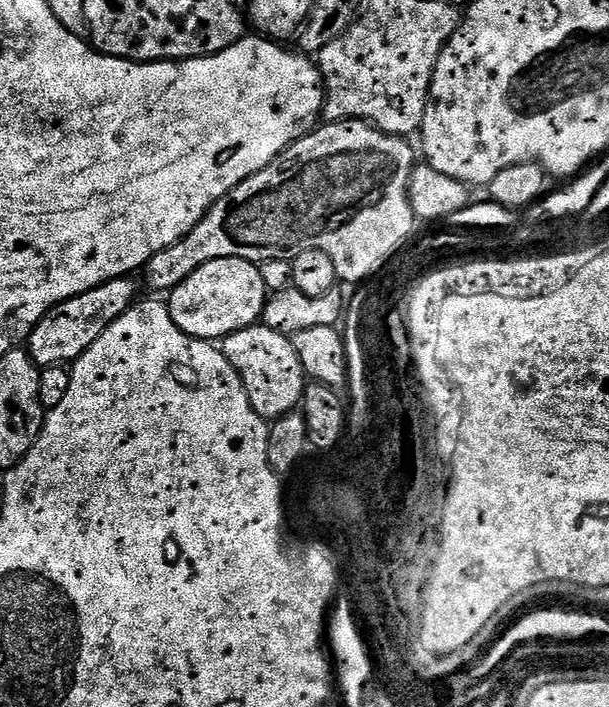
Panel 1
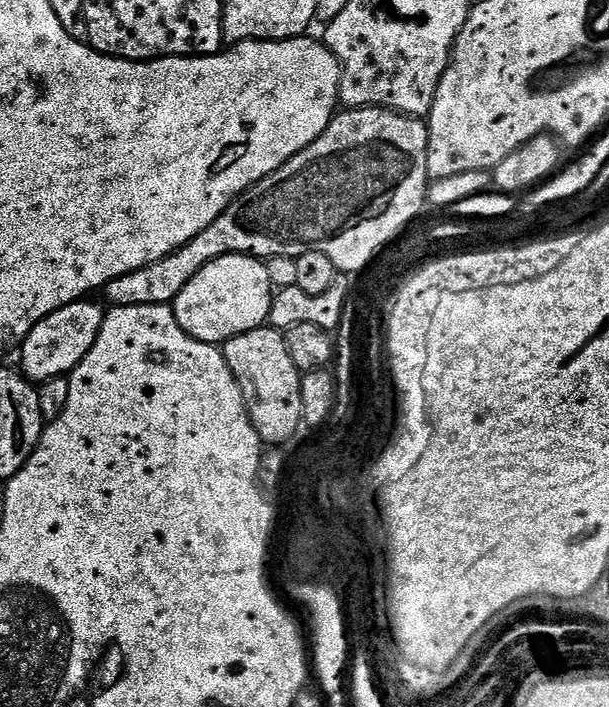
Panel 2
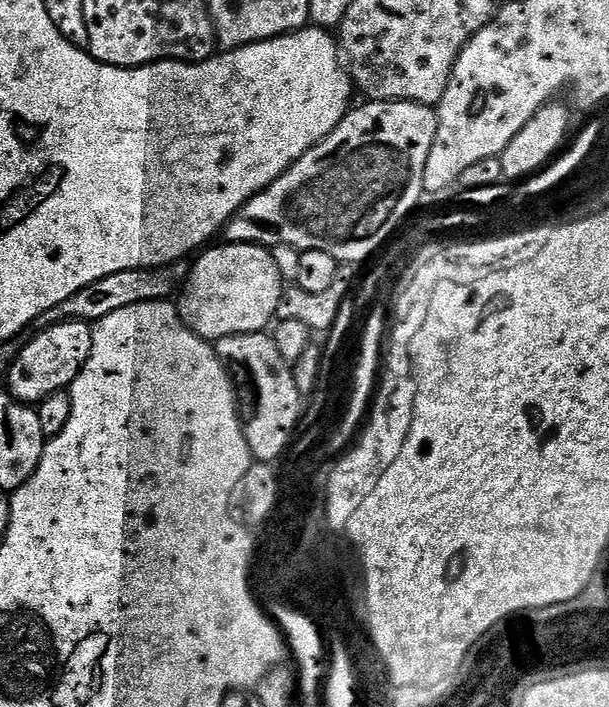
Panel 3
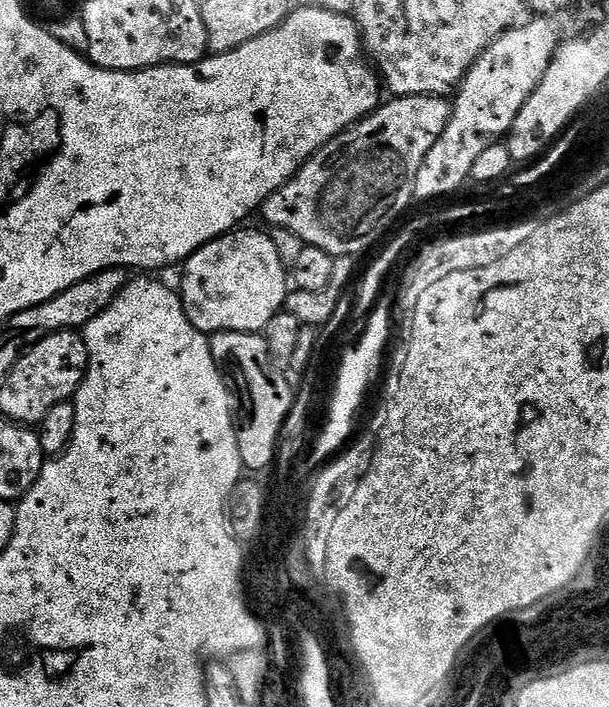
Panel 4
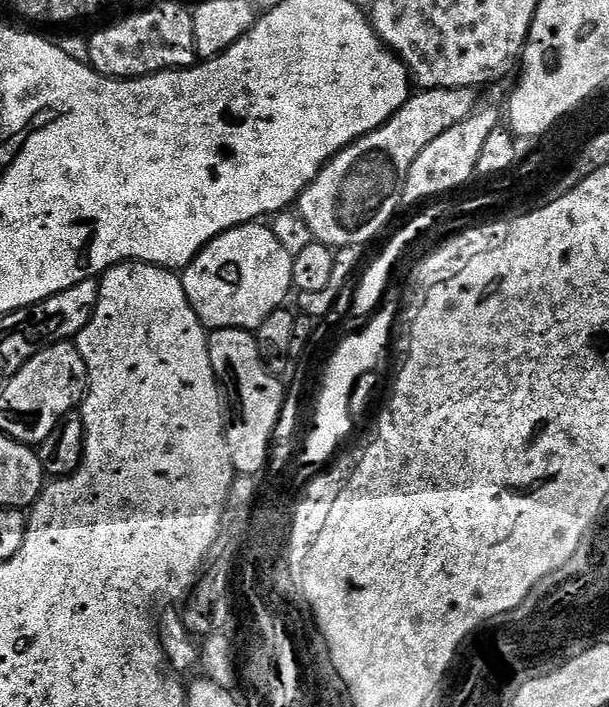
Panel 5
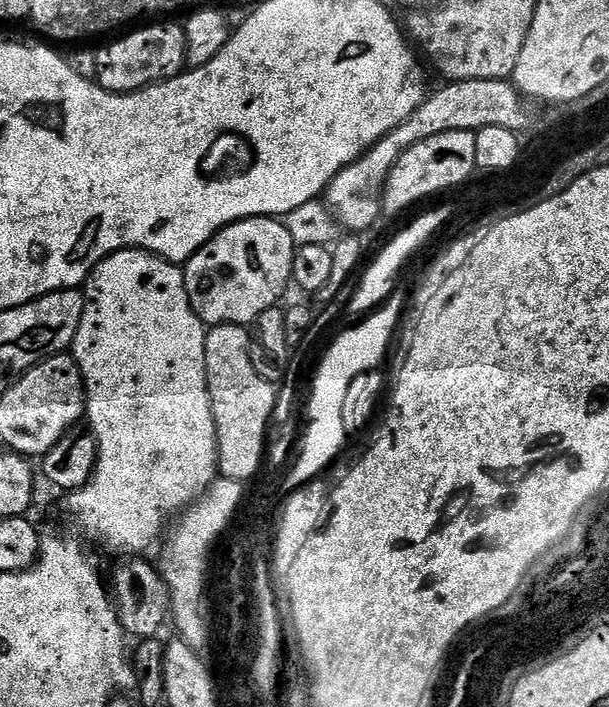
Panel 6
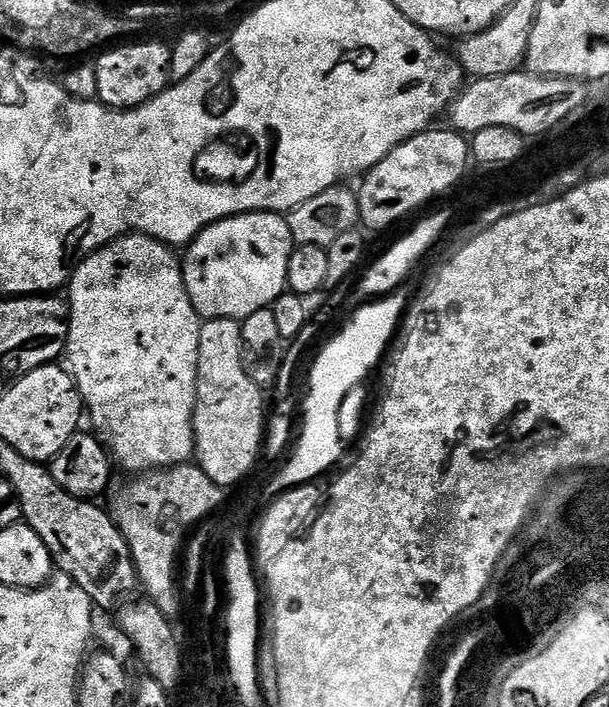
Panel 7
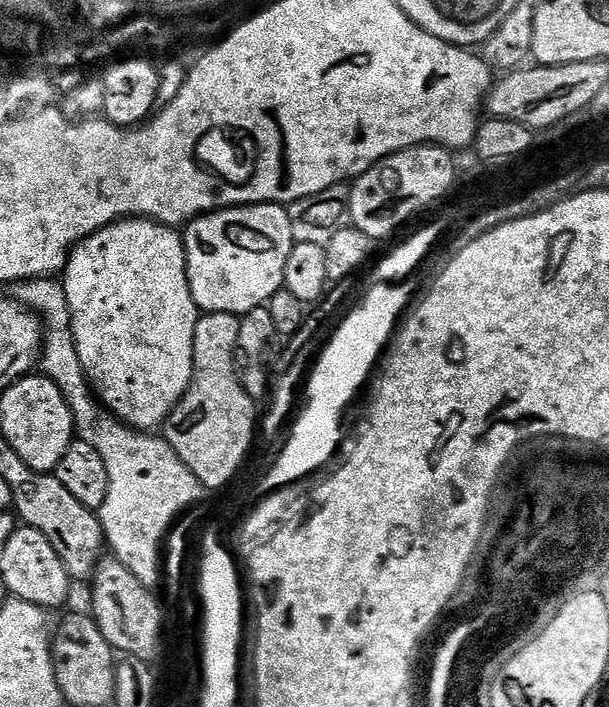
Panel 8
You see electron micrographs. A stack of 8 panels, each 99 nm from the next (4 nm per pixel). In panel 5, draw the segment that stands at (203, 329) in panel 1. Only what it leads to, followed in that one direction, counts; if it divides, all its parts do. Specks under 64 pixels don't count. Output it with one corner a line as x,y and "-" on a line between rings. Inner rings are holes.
260,222
242,224
215,236
183,269
186,298
209,329
255,330
274,310
285,307
284,299
293,295
294,257
274,238
271,227
262,225

